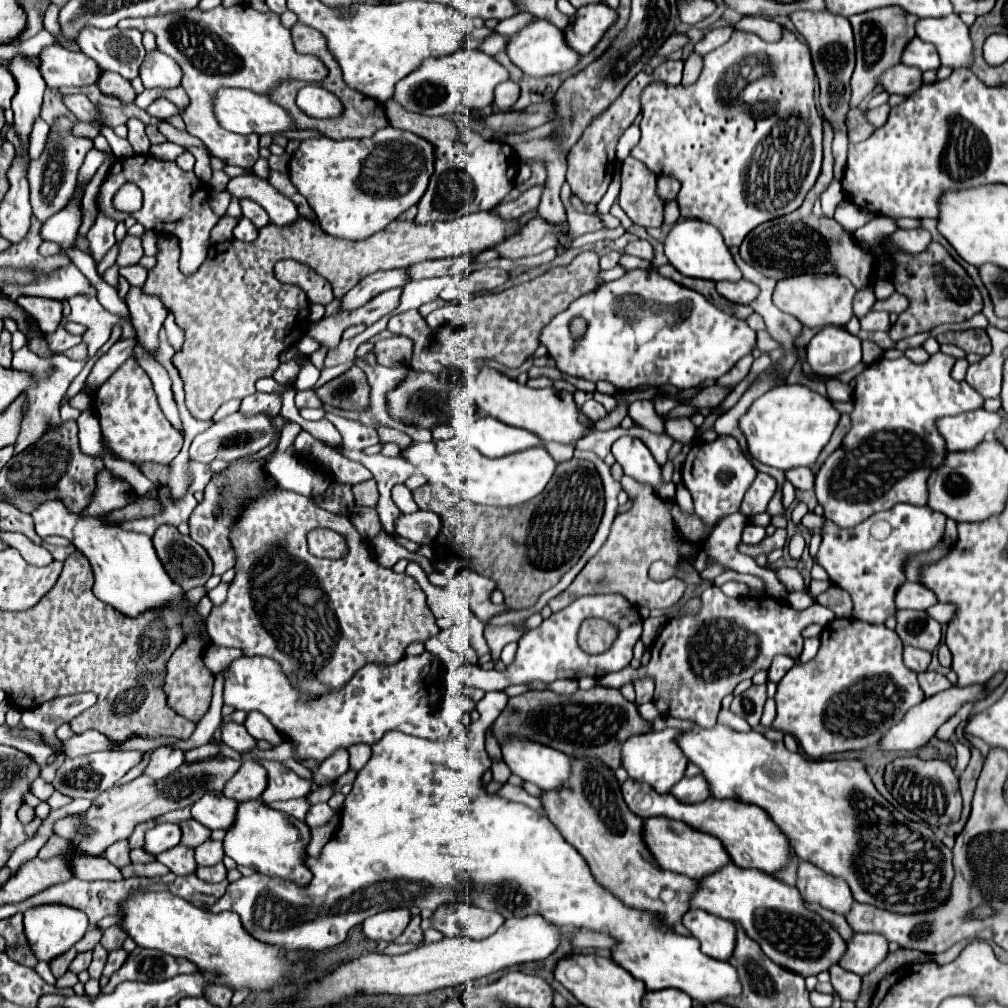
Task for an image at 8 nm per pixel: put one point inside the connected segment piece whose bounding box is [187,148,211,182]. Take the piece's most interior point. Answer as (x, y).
(202, 169)

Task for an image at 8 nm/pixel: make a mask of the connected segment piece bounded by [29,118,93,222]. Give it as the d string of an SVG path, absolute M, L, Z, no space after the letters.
M59 118L57 124L51 128L49 142L41 154L39 160L31 160L29 164L29 186L31 186L31 206L33 214L39 222L45 222L49 216L65 208L65 204L71 200L77 184L77 172L85 160L85 154L93 146L87 138L75 138L71 130L71 122L67 118Z

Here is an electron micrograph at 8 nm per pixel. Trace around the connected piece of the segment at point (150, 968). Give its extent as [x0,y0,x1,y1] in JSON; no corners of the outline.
[100,948,199,993]

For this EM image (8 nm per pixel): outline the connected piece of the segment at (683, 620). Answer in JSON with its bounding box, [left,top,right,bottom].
[597,590,835,728]

